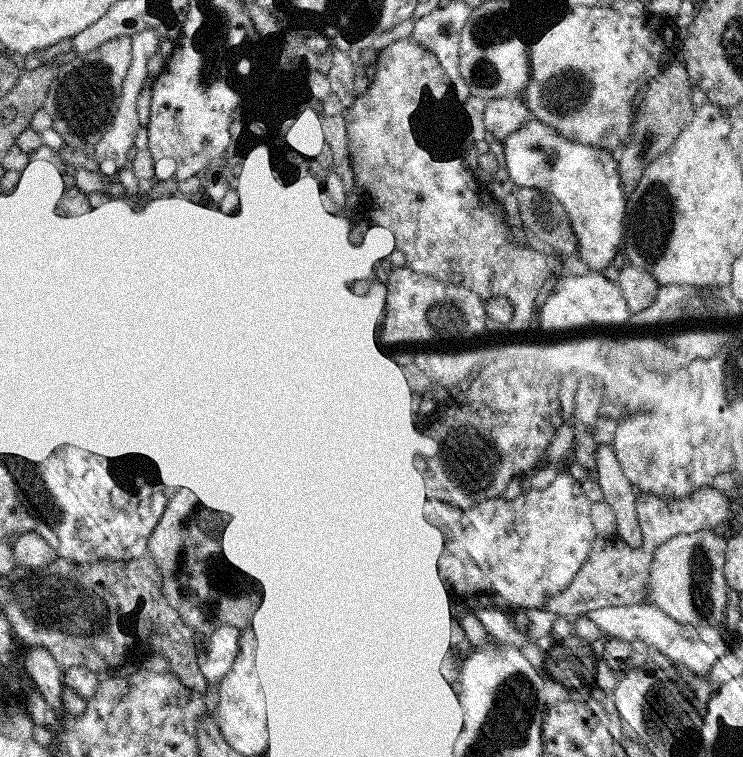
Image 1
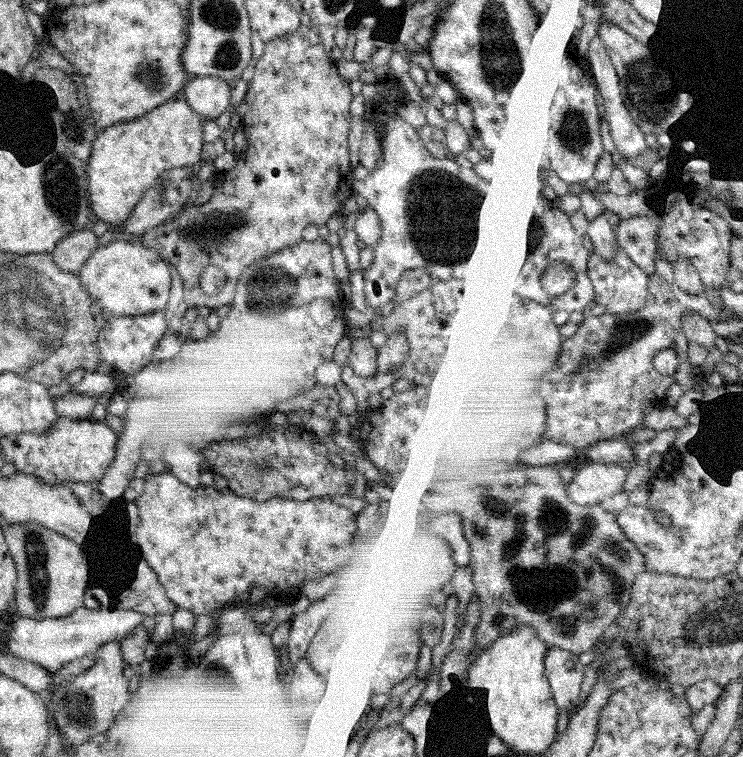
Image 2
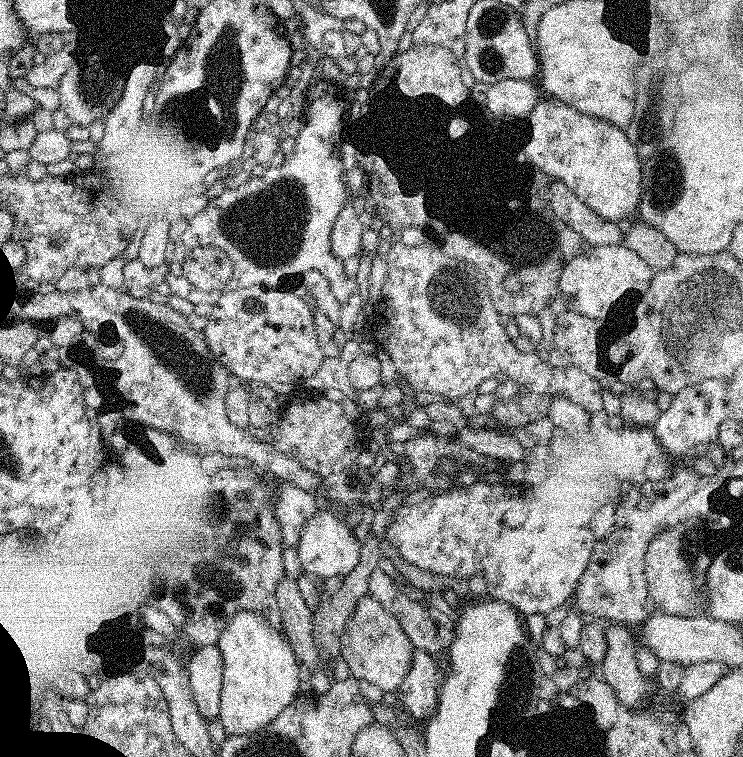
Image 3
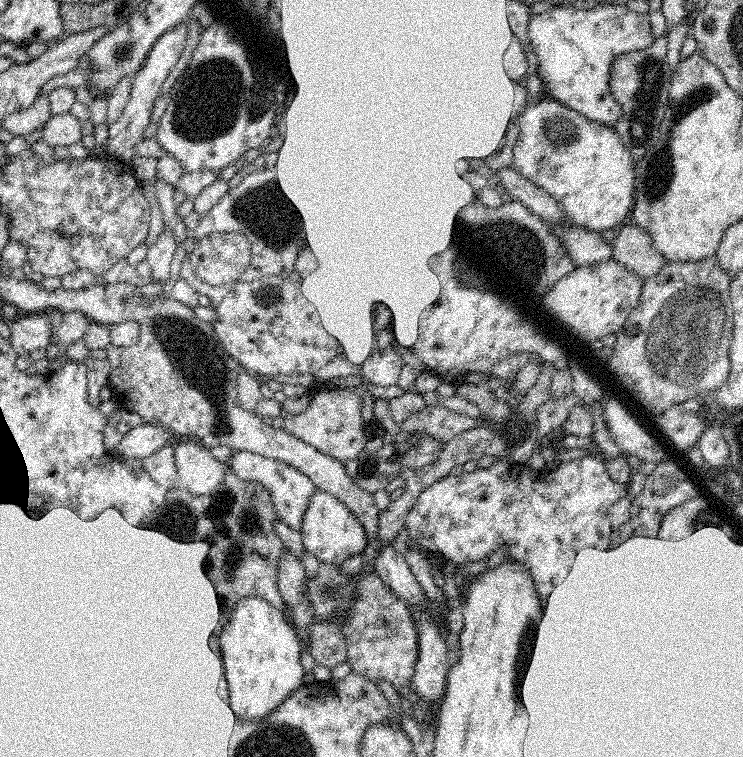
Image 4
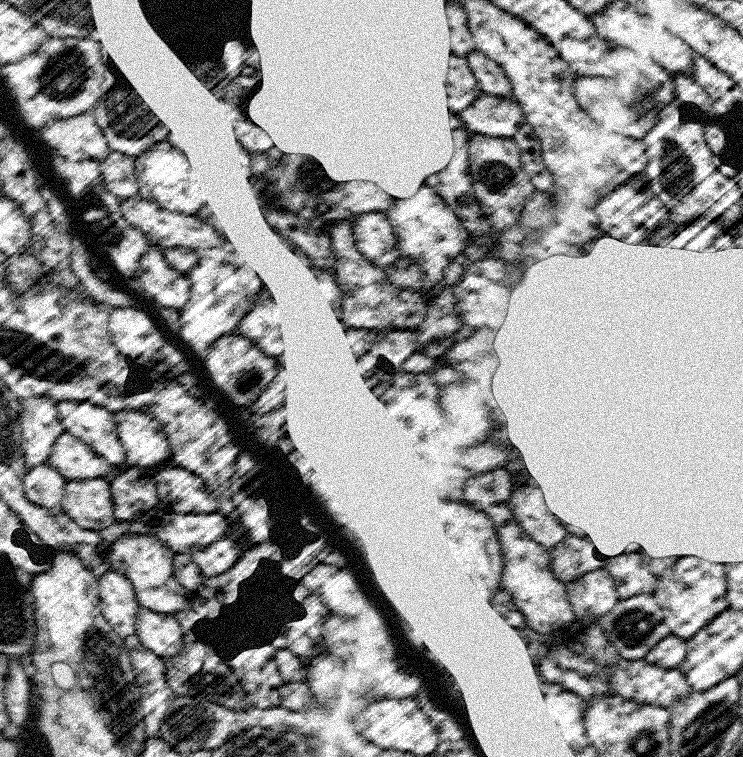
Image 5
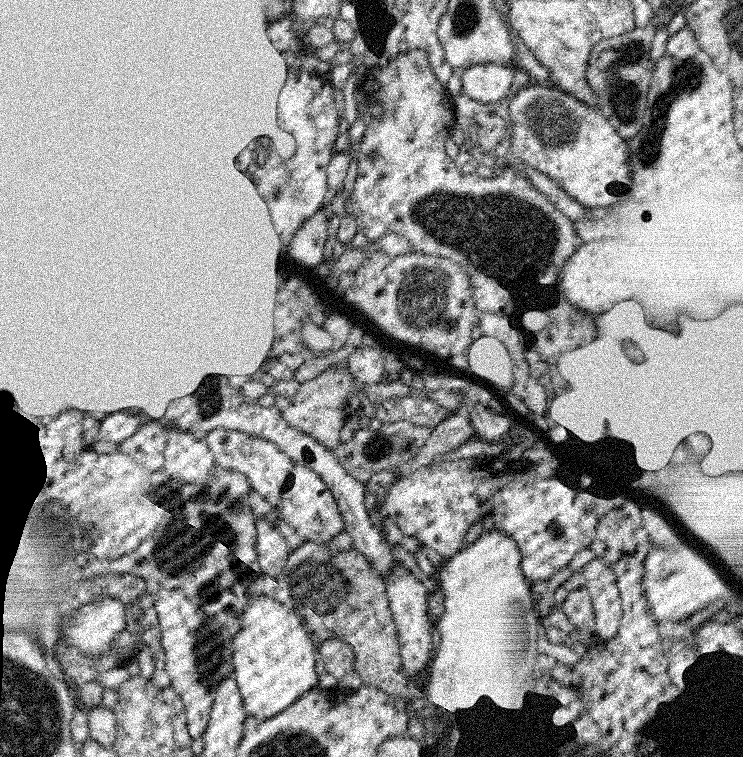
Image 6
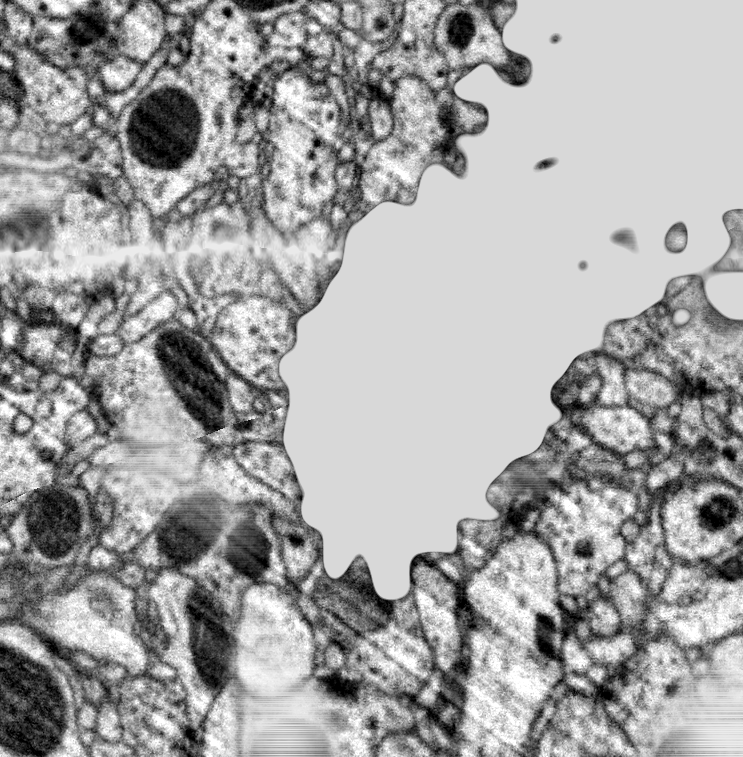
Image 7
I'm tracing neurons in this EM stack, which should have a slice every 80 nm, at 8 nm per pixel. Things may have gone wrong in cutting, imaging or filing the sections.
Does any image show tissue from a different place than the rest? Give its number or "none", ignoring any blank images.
5

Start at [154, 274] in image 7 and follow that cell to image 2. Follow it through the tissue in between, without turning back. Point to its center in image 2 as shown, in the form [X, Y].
[603, 237]

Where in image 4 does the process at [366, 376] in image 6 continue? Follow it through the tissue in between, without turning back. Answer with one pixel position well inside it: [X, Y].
[383, 368]

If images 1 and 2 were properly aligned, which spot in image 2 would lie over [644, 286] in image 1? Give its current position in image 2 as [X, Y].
[73, 258]

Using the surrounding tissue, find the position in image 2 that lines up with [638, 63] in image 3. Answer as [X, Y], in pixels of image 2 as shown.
[86, 57]

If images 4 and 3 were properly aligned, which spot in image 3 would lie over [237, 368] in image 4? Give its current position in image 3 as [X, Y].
[229, 375]

